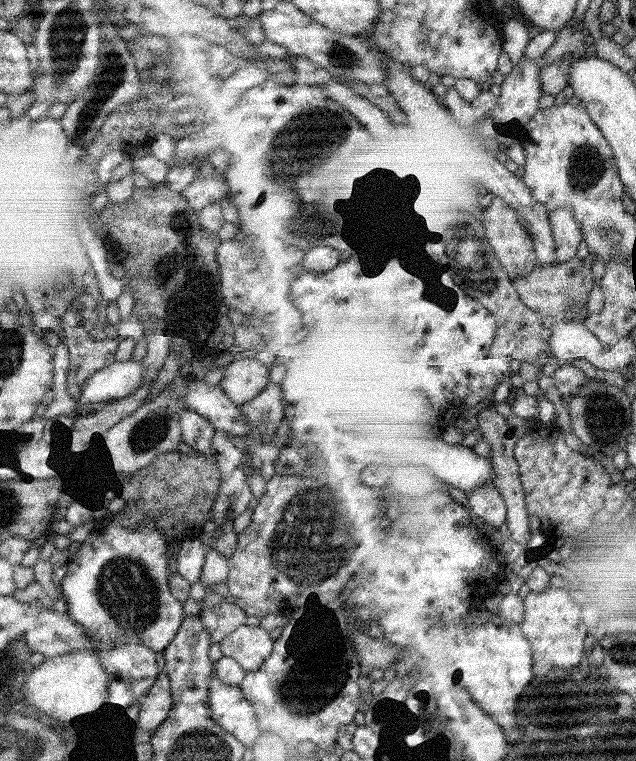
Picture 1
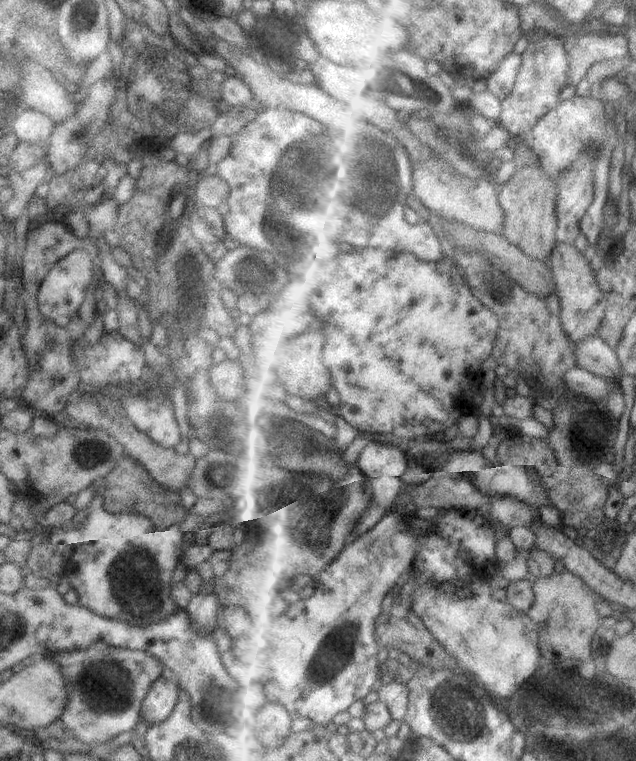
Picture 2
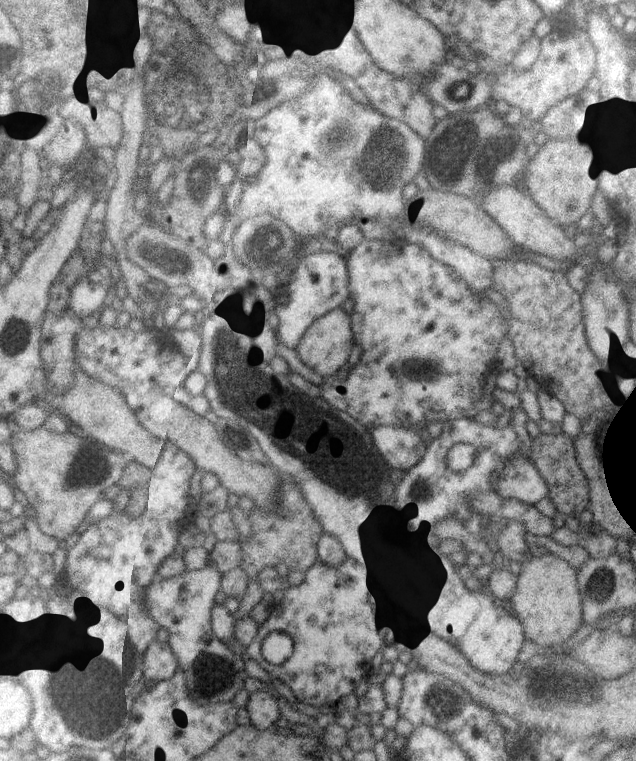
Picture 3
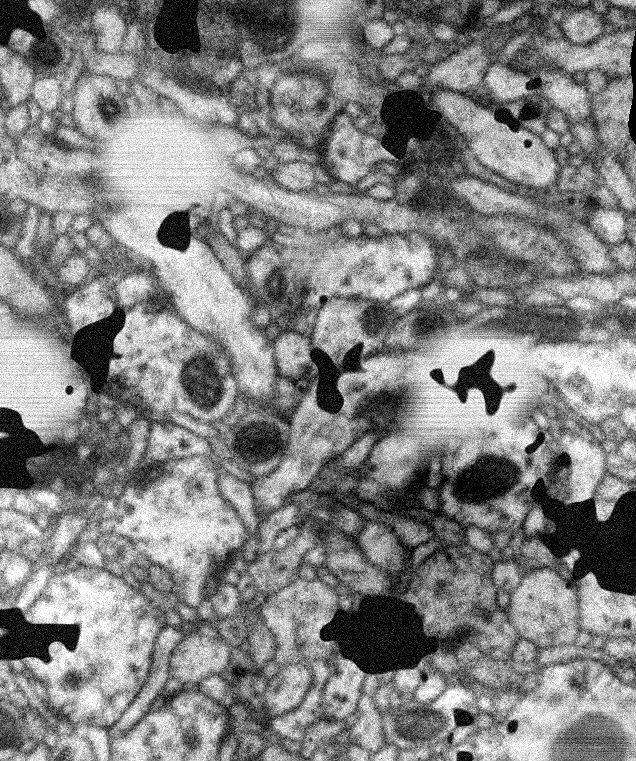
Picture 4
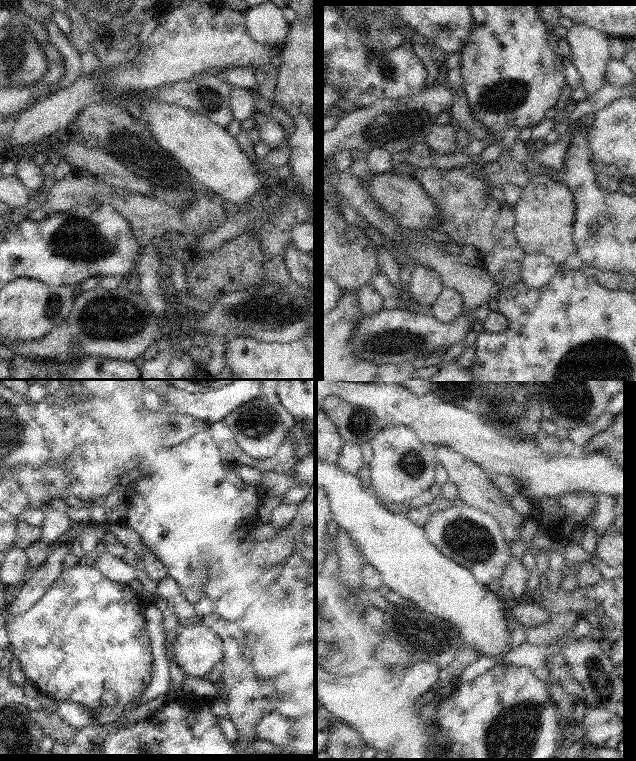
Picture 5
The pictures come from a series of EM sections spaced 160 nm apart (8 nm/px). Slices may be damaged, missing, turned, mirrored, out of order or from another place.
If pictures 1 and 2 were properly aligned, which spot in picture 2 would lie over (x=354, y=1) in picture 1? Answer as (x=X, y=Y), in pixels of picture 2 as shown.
(x=354, y=23)

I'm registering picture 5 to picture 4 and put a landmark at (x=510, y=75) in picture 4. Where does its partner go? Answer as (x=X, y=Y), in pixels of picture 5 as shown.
(x=183, y=66)

